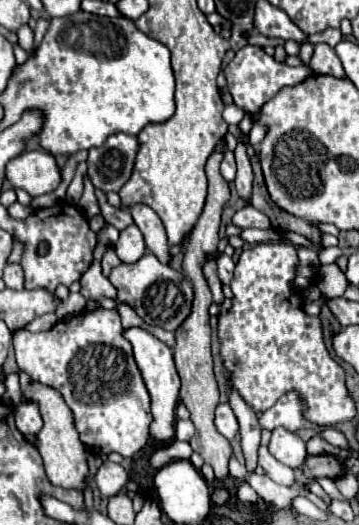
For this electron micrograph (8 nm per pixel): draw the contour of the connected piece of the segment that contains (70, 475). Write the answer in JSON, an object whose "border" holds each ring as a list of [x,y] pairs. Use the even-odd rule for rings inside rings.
{"border":[[[20,374],[20,382],[22,382],[20,384],[22,396],[24,398],[36,398],[36,402],[40,404],[44,428],[38,432],[38,452],[44,460],[48,480],[54,486],[84,492],[84,488],[88,486],[88,482],[86,482],[86,478],[88,478],[88,460],[86,460],[88,450],[80,442],[76,428],[72,426],[72,412],[68,410],[68,406],[64,406],[64,400],[60,398],[60,394],[56,394],[56,390],[52,390],[50,386],[40,386],[40,382],[34,382],[28,374]]]}

